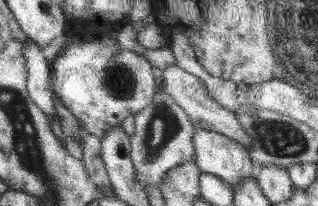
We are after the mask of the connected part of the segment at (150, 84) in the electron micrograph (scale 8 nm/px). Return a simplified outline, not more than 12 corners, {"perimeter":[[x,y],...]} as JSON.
{"perimeter":[[52,47],[54,95],[99,139],[157,92],[142,55]]}

